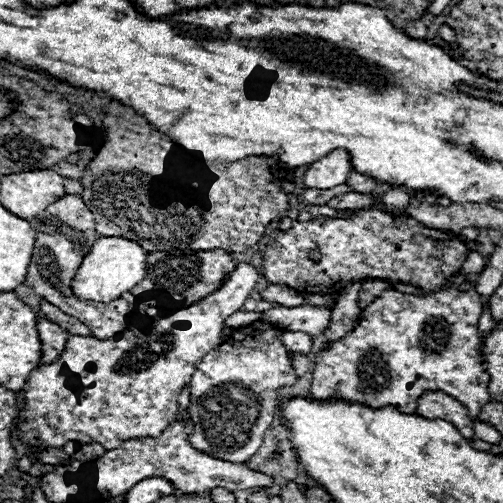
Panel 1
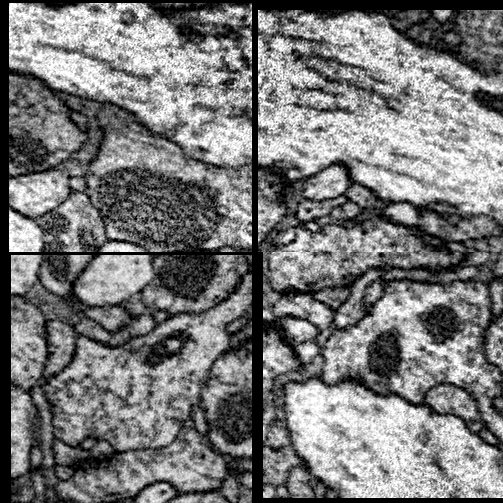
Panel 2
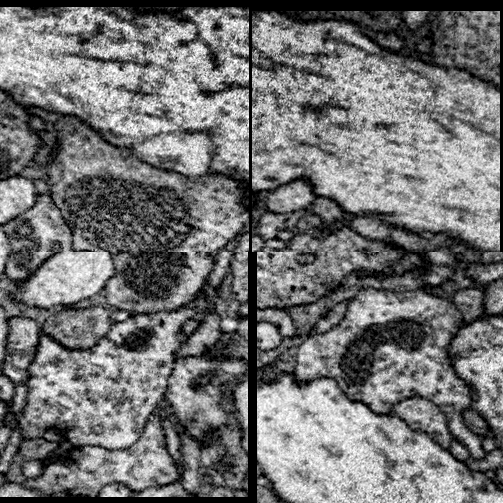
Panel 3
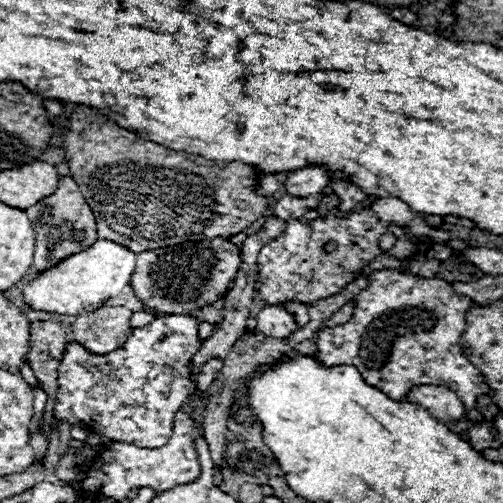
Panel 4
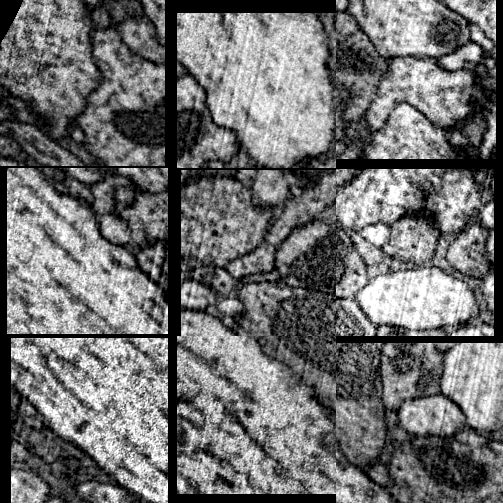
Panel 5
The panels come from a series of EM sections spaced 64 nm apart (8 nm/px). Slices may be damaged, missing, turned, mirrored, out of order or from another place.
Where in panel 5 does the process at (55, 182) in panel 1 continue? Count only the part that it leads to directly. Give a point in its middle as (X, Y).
(436, 415)

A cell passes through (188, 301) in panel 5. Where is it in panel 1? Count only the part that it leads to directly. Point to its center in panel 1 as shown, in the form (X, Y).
(333, 171)

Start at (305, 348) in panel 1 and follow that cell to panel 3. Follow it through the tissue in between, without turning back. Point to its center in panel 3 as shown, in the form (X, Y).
(264, 336)

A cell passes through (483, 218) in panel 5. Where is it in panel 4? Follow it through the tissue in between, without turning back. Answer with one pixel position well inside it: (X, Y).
(40, 397)

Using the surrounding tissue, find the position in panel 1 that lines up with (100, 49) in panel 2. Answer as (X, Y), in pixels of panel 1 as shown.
(92, 46)

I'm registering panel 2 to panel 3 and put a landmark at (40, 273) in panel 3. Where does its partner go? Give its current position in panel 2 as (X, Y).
(76, 277)

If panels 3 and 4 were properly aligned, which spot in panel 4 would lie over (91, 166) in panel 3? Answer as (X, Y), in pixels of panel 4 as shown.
(114, 153)

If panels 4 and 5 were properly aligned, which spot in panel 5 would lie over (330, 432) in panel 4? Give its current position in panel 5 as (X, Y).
(263, 67)

